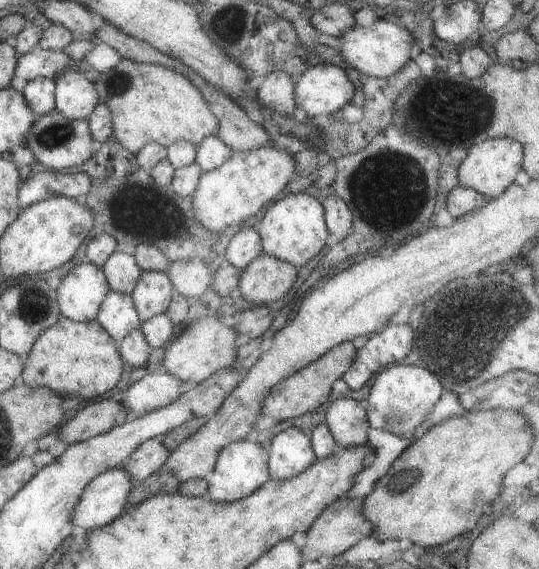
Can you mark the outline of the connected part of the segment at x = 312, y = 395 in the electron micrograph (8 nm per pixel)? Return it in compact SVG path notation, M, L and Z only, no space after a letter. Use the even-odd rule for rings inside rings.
M350 341L342 342L323 353L312 363L305 365L300 371L296 371L294 375L282 379L264 397L264 401L260 405L260 418L270 417L274 421L281 422L316 409L326 401L330 393L330 385L346 373L346 369L354 361L354 357L356 357L356 348Z

